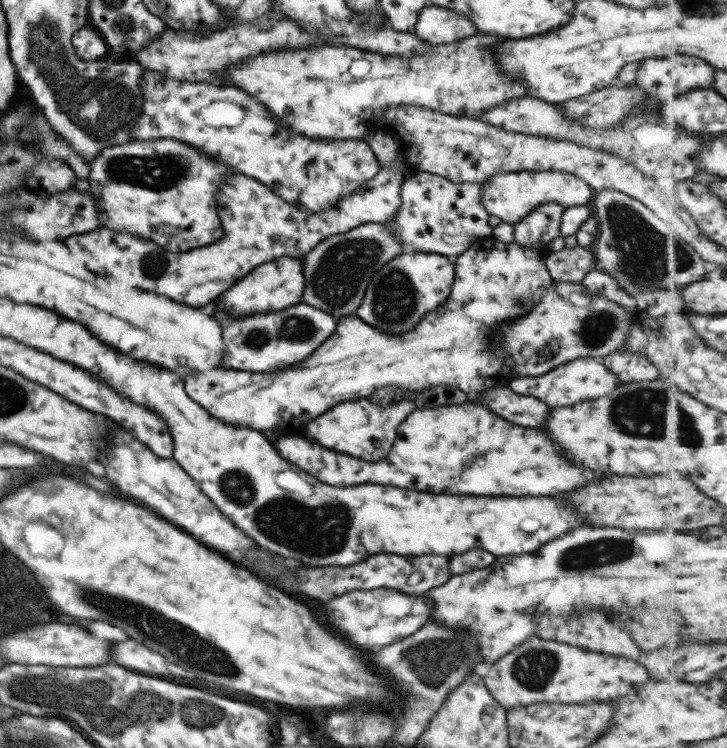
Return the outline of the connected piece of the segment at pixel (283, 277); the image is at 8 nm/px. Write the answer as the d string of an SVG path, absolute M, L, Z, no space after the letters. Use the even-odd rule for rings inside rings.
M280 256L271 262L260 264L247 276L238 280L237 284L232 284L218 296L220 310L232 318L238 318L238 316L280 311L301 303L300 296L304 287L301 266L301 259L289 256Z

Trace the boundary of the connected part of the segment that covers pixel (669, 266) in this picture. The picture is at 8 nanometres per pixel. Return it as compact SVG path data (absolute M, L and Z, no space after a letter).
M595 191L593 197L598 233L595 238L596 268L606 272L629 296L658 288L677 288L702 280L707 261L683 240L679 225L658 208L643 204L622 192Z

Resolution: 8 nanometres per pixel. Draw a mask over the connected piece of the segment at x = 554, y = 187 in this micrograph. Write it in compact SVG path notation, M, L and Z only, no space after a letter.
M535 170L497 173L482 182L480 203L488 216L495 216L495 218L499 218L500 222L504 222L510 227L526 217L536 206L546 202L559 203L563 208L584 205L591 198L592 190L581 179L566 172Z

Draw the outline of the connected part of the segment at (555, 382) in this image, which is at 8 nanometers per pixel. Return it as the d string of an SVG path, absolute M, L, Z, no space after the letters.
M581 357L577 360L571 360L567 364L561 364L561 366L553 368L551 372L547 372L543 376L515 378L515 380L509 382L509 388L515 394L533 396L533 398L541 400L543 404L555 408L555 406L569 406L569 404L583 402L583 400L595 400L599 396L609 394L617 384L619 384L619 380L605 368L600 358Z

